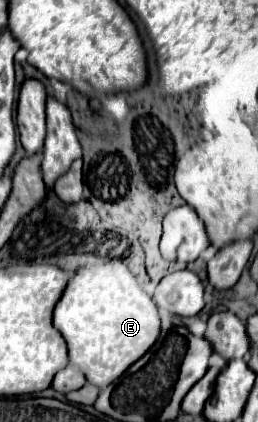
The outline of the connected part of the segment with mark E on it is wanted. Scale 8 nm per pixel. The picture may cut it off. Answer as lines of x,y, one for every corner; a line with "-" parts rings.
112,259
94,267
84,267
70,279
62,299
54,309
54,327
62,333
62,337
68,343
70,365
78,367
86,375
88,383
102,389
114,383
118,375
124,375
126,367
130,367
130,363
136,363
142,355
146,355
146,351
150,351
150,347
158,341
160,315
156,303
140,289
136,277
128,271
122,259

